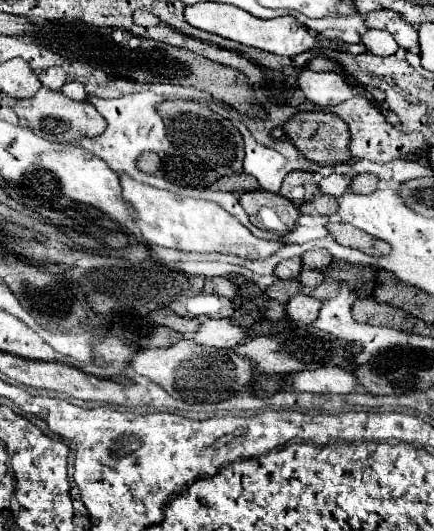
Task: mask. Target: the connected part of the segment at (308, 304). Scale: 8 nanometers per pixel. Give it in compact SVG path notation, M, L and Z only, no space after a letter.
M299 293L295 295L287 305L285 305L285 313L291 321L297 321L297 323L313 323L319 315L319 309L321 309L321 301L305 295L305 293Z

